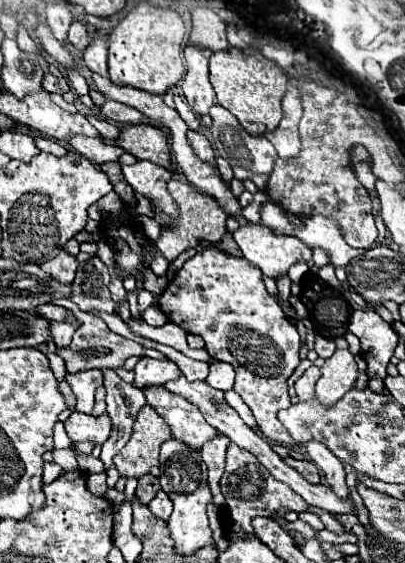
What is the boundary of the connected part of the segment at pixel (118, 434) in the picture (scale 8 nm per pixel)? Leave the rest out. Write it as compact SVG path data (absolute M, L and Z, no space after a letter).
M101 370L101 372L105 378L103 386L107 388L107 412L113 422L113 432L101 448L101 462L105 464L105 468L109 468L113 464L113 456L131 438L133 416L145 404L145 396L143 390L135 388L133 384L127 384L113 370Z

